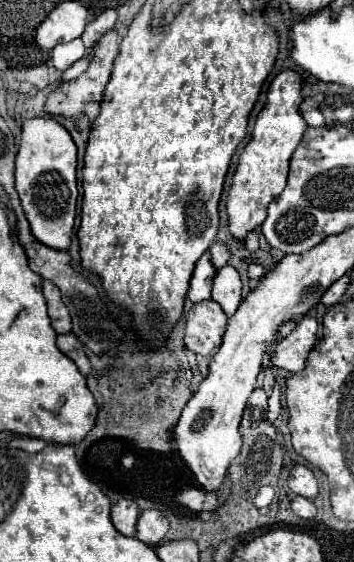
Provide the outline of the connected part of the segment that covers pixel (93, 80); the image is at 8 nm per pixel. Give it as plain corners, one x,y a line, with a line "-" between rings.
108,30
92,48
92,62
88,64
88,70
82,72
76,80
60,84
56,90
48,94
48,100
44,102
44,112
50,116
64,116
64,118
78,118
84,114
84,106
88,102
102,102
102,92
110,80
112,62
118,54
118,30

